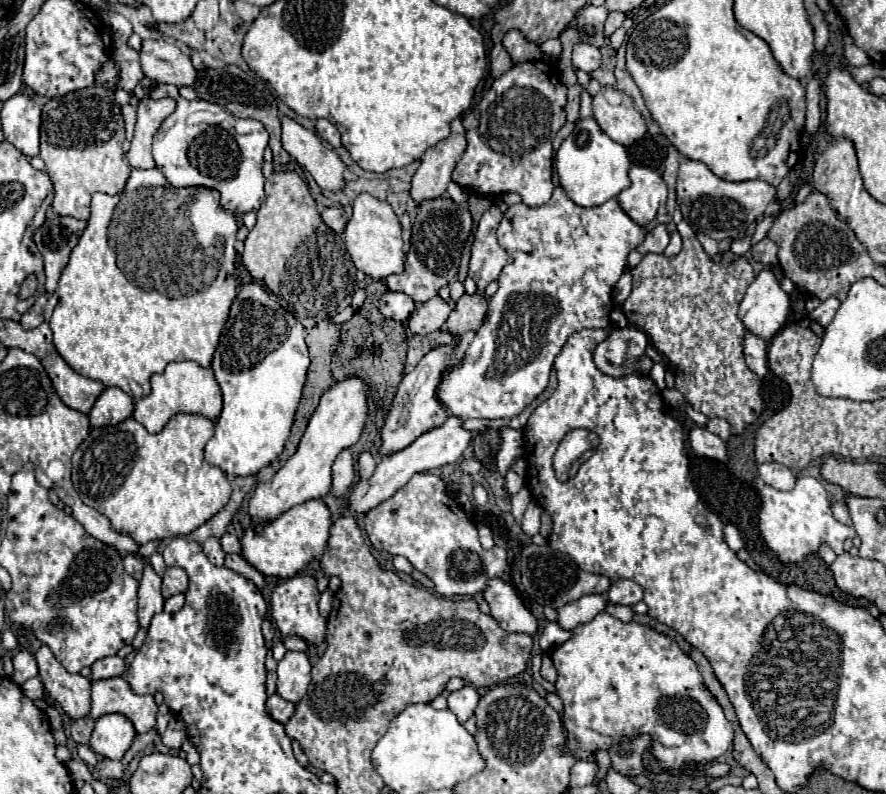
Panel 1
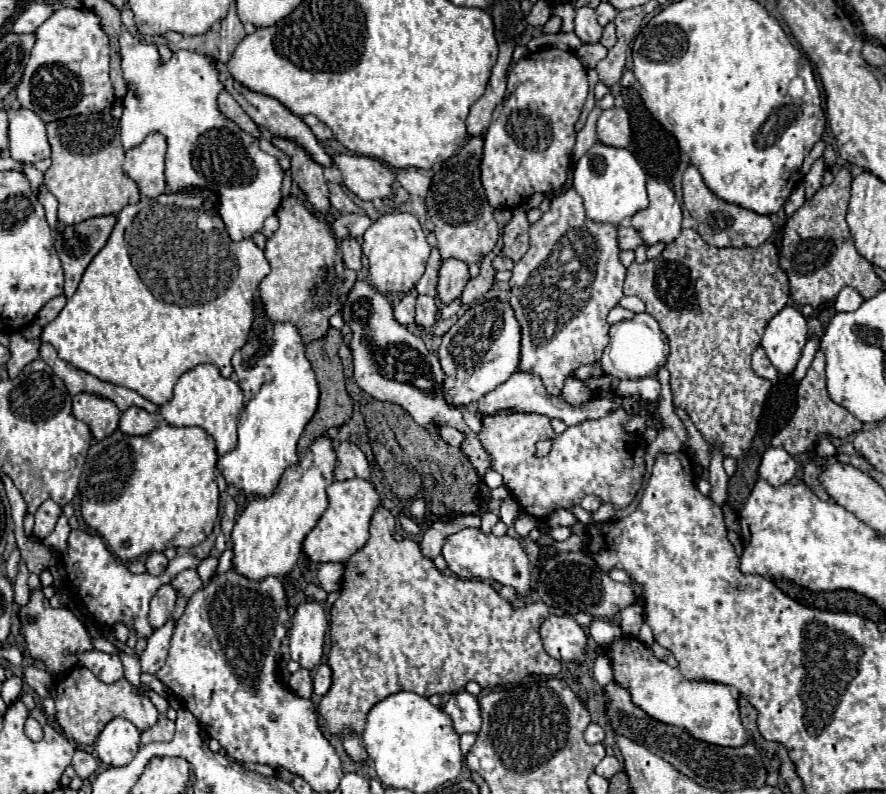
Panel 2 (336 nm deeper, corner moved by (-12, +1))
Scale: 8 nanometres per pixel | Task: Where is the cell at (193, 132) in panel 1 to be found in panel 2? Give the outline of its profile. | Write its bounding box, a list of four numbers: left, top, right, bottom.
[120,30,282,242]

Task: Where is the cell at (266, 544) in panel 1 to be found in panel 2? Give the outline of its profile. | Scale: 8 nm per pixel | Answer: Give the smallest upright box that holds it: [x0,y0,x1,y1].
[302,480,380,562]

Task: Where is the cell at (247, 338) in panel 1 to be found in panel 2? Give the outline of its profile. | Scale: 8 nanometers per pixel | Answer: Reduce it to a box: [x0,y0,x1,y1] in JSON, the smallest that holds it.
[218,322,318,496]

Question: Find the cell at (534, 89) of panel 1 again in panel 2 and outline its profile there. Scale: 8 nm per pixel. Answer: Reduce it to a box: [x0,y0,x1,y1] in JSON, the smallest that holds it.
[480,48,586,208]

